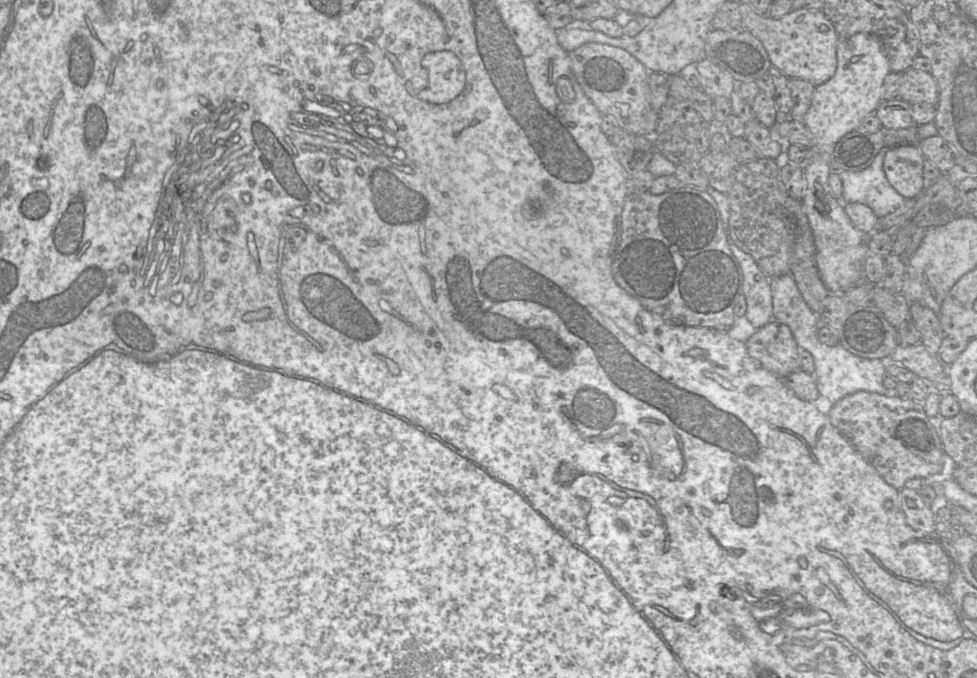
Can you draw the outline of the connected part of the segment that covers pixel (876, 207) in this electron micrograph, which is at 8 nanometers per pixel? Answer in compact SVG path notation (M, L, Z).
M883 148L872 164L861 171L836 172L842 182L843 203L858 202L870 207L878 218L894 212L906 200L889 183L883 160L889 148Z

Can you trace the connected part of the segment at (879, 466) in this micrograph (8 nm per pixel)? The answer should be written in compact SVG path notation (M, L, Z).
M873 392L850 394L831 408L828 419L836 431L897 490L908 480L928 478L942 470L944 453L938 434L939 418L929 418L922 402Z

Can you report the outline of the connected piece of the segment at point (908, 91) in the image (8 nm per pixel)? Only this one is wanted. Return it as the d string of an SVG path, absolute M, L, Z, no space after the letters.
M910 68L902 73L898 98L908 103L928 103L936 106L938 96L937 81L930 72Z

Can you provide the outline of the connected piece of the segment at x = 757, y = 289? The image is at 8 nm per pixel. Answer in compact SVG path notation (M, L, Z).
M731 241L729 242L730 249L735 258L739 262L743 273L743 293L747 304L745 317L757 329L773 320L773 305L772 305L772 292L770 286L770 278L766 276L757 262L745 253L742 249L736 246Z

